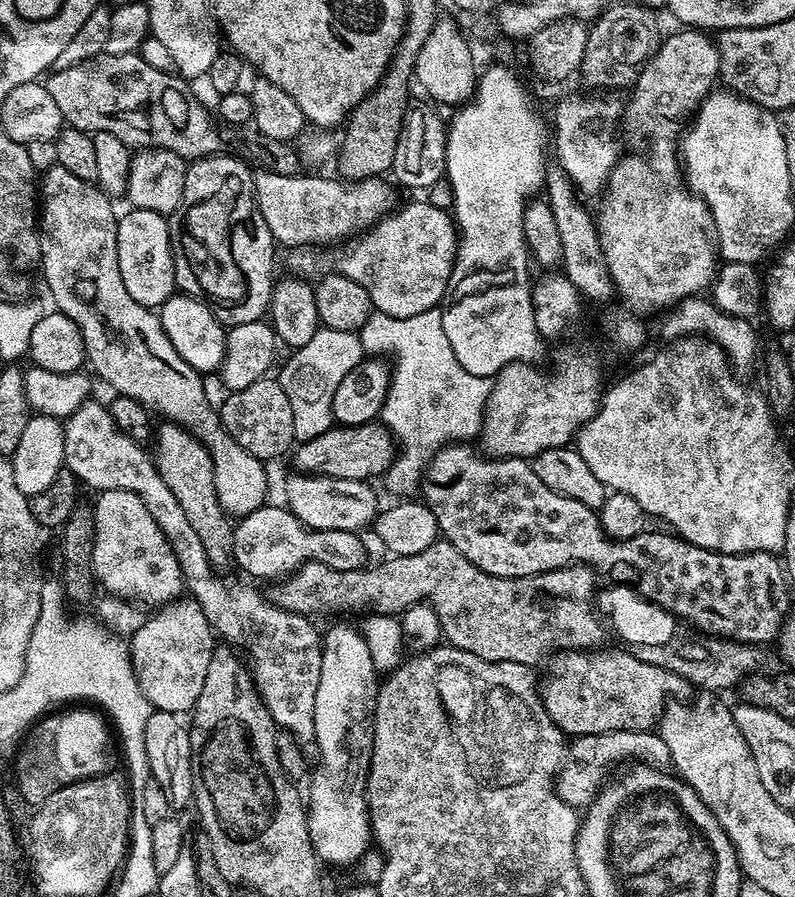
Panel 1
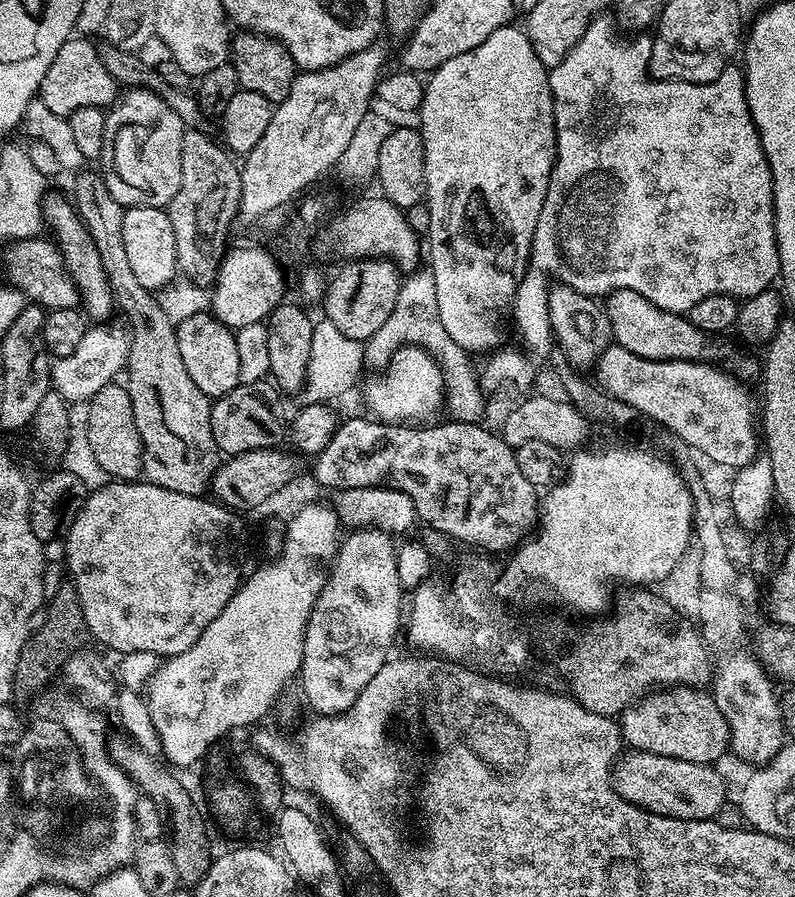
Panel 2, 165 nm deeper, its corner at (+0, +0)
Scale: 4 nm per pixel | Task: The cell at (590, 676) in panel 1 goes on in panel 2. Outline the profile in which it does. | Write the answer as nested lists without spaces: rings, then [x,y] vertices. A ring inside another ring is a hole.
[[[664,686],[653,690],[624,709],[618,717],[618,723],[622,740],[637,746],[642,752],[662,754],[666,758],[682,758],[682,762],[713,765],[729,751],[728,721],[715,705],[714,696],[704,688]]]

